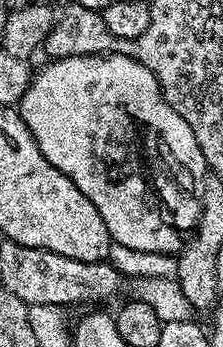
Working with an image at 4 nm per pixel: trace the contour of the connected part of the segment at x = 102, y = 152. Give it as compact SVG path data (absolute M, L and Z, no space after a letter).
M80 55L79 57L54 59L46 64L38 75L36 72L30 78L19 104L21 119L35 137L43 157L47 157L47 161L55 165L59 173L68 177L79 189L79 193L83 193L83 197L87 197L87 201L95 205L95 209L99 209L99 217L103 217L103 225L107 225L110 240L116 246L118 243L119 246L126 247L129 251L142 251L145 255L176 256L187 242L187 235L181 231L192 232L199 221L201 191L205 188L207 178L205 158L199 149L199 141L195 141L195 133L191 133L191 125L187 125L187 121L183 121L183 117L179 117L175 109L171 109L171 105L163 97L155 73L131 55Z

